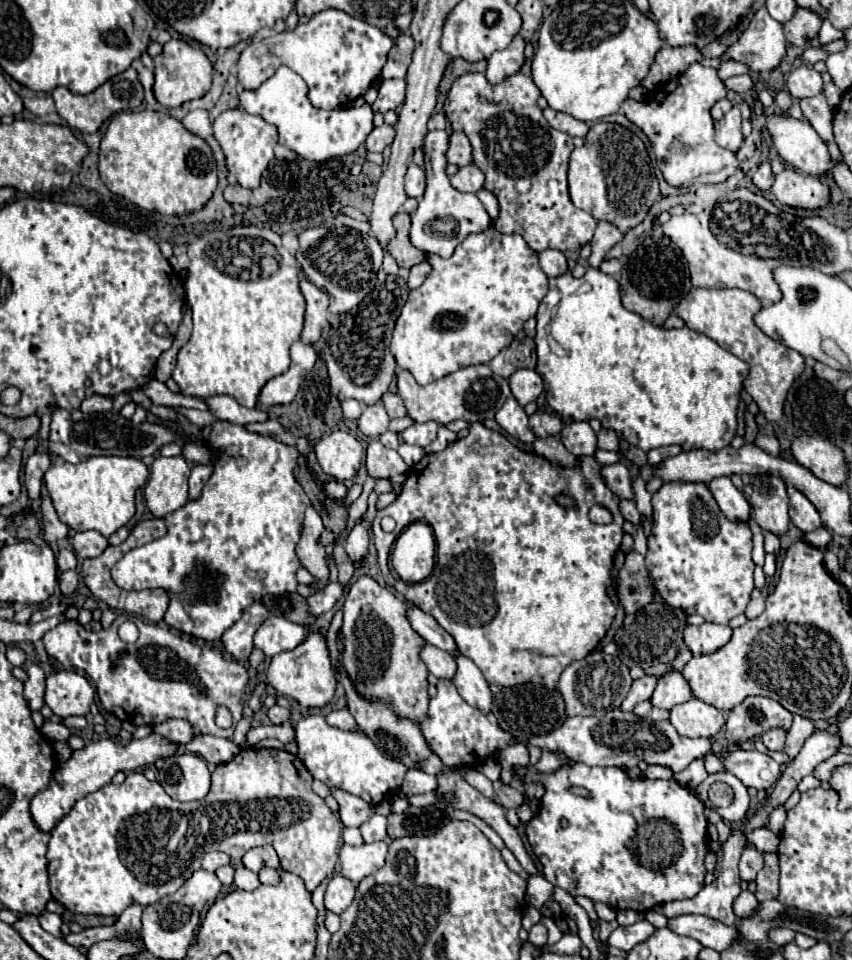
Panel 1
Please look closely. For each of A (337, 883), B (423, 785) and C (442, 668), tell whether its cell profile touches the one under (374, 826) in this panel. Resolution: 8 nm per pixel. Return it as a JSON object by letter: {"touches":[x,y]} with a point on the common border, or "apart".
{"A":"apart","B":"apart","C":"apart"}

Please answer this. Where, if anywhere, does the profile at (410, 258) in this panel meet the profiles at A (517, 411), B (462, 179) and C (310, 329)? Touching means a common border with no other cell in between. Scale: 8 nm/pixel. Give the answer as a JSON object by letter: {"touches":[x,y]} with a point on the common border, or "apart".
{"A":"apart","B":"apart","C":"apart"}

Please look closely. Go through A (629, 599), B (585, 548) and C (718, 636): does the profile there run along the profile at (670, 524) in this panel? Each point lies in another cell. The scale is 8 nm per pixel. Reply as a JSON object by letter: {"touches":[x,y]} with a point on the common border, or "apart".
{"A":{"touches":[650,576]},"B":"apart","C":{"touches":[716,623]}}

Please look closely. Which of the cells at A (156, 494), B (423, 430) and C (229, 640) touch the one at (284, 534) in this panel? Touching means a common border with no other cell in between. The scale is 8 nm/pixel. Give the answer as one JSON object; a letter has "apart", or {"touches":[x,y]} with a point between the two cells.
{"A":{"touches":[176,509]},"B":"apart","C":{"touches":[237,620]}}

